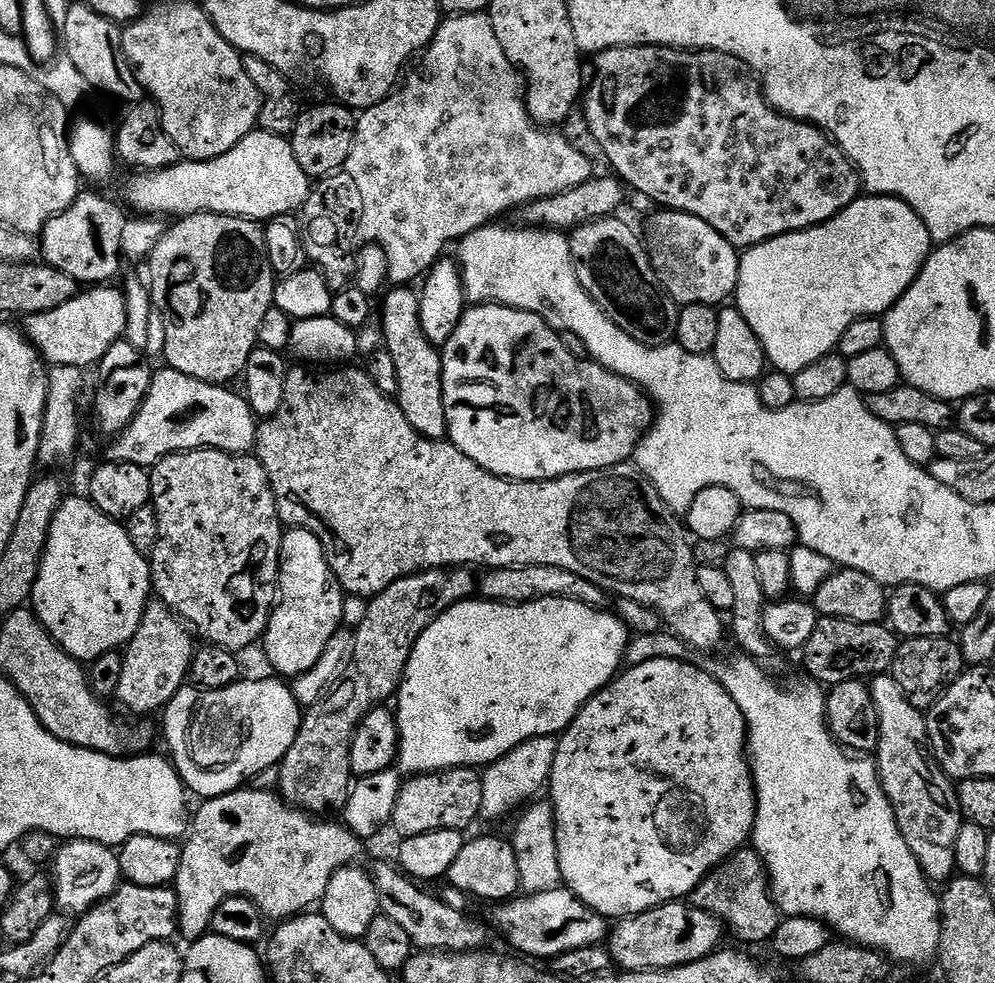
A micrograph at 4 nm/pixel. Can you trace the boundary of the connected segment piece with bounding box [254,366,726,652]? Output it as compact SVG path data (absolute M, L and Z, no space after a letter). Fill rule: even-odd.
M312 366L289 367L288 377L286 378L286 394L282 394L282 406L278 406L278 414L267 417L267 419L257 427L256 447L254 449L256 459L262 462L266 474L270 478L270 486L272 487L274 498L276 499L276 509L280 515L281 525L287 526L288 528L310 530L310 534L314 534L318 538L318 542L322 542L330 570L335 574L336 580L349 597L364 596L363 598L371 598L377 596L378 594L382 594L382 590L386 590L391 584L402 579L403 576L412 576L416 572L429 572L431 568L443 568L447 570L449 568L458 568L461 566L473 566L472 564L485 564L483 567L488 570L493 568L525 568L526 566L558 566L562 570L570 570L570 574L578 574L578 578L586 578L586 582L594 582L594 586L598 586L601 590L611 594L613 597L621 596L624 600L633 600L636 604L645 604L648 608L657 608L657 610L660 611L661 618L668 623L665 624L667 631L671 632L672 635L676 636L679 640L686 641L689 649L697 648L700 652L712 652L723 642L724 632L726 636L726 624L725 621L724 624L720 621L723 620L721 613L717 612L714 606L710 606L710 602L706 602L706 598L702 594L702 590L696 581L696 570L698 565L696 560L692 557L694 544L690 539L690 533L686 527L685 521L681 519L677 513L673 512L671 508L668 508L666 502L662 502L658 490L654 490L654 486L640 472L640 469L636 467L635 463L625 462L622 464L615 464L609 468L603 468L602 470L575 472L569 476L559 476L553 480L507 480L505 476L495 476L494 474L490 474L482 466L478 466L478 462L466 458L466 454L462 454L462 450L458 450L447 439L431 440L422 434L418 434L418 430L414 430L414 426L410 426L410 422L406 422L406 414L402 414L399 403L397 403L393 397L382 394L382 390L378 390L378 386L374 386L374 382L368 376L367 371L365 371L363 367L352 367L353 366L340 366L335 370L317 370ZM711 624L712 636L696 636L699 634L700 628L708 628Z

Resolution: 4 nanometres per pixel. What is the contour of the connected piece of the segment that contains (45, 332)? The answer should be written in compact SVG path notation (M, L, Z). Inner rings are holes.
M92 286L77 291L70 302L62 302L54 310L23 317L22 331L33 348L49 365L61 364L85 370L99 365L100 360L128 331L126 302L116 286Z

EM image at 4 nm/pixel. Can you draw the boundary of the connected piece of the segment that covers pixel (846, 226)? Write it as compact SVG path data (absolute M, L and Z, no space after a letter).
M864 194L856 199L853 204L846 206L846 210L842 210L837 216L822 222L818 226L807 228L805 232L787 232L784 236L767 240L747 249L740 258L740 273L736 283L734 304L735 307L739 308L742 318L746 318L746 322L750 322L750 330L754 330L754 334L758 334L758 342L762 342L764 352L768 355L769 365L775 371L795 374L806 370L806 366L810 366L810 362L818 362L818 358L837 351L840 347L842 334L846 334L846 330L850 330L850 326L854 326L854 322L858 322L867 316L883 317L888 309L894 307L906 294L906 290L911 284L916 281L918 274L924 269L924 263L927 262L933 251L934 245L930 238L930 230L926 230L926 222L922 222L922 218L904 200L900 199L899 196Z

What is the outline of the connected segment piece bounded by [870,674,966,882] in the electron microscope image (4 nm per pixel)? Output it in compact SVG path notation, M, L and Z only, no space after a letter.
M890 674L873 676L870 687L880 723L880 741L874 759L880 769L880 784L896 815L898 830L902 830L906 846L918 858L929 881L951 881L956 872L954 842L958 842L958 830L966 822L960 813L957 785L930 755L929 745L925 743L928 740L925 713L902 694L902 686L898 686L896 679Z

